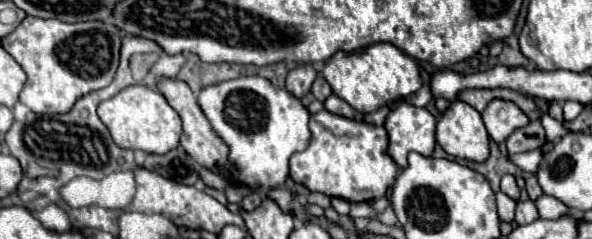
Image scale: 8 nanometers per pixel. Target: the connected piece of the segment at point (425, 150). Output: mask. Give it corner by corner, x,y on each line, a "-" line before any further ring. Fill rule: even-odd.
397,104
385,118
385,130
389,136
387,154
399,168
407,166
409,152
419,152
423,156
433,154
435,116
425,108

